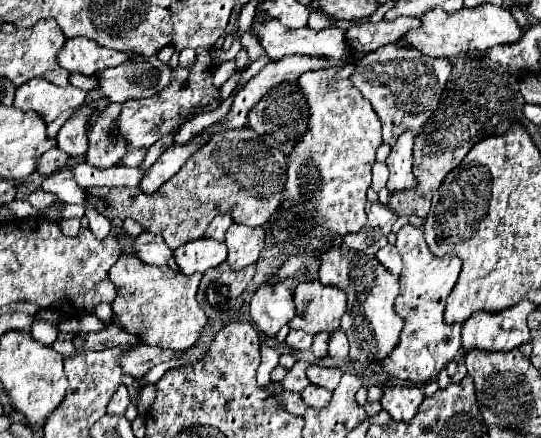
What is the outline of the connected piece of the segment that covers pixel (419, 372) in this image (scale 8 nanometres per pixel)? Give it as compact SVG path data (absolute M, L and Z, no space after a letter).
M406 225L396 233L396 249L404 261L404 267L400 273L402 289L394 301L394 311L400 317L404 317L404 329L390 359L384 361L384 369L398 379L424 385L428 381L434 381L442 371L442 367L450 363L462 347L460 345L462 325L444 323L446 299L456 285L462 261L454 255L446 257L432 255L424 241L422 229L412 225Z

